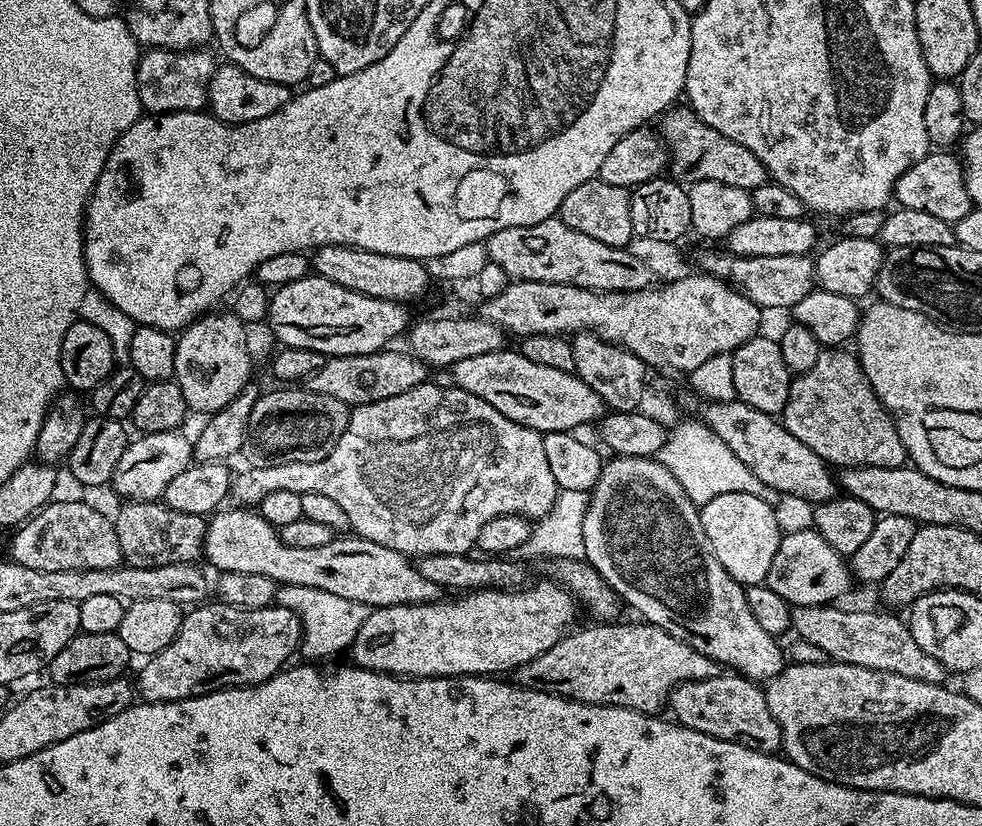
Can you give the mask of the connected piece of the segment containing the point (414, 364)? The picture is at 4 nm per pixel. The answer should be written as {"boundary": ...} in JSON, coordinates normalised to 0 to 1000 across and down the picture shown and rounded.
{"boundary":[[[415,424],[399,425],[364,431],[335,431],[331,435],[328,448],[321,450],[312,461],[312,469],[320,477],[336,477],[336,482],[344,482],[344,487],[362,492],[389,487],[389,482],[401,482],[401,477],[413,477],[413,472],[422,472],[422,467],[437,459],[438,446],[431,436],[427,436]]]}

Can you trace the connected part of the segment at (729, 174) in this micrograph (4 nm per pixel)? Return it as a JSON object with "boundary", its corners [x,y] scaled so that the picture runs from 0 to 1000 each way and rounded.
{"boundary":[[[692,130],[681,131],[670,145],[670,163],[682,190],[683,217],[691,218],[698,225],[707,220],[735,220],[763,234],[767,228],[783,222],[784,214],[776,196],[772,196],[770,188],[760,182],[760,177],[752,177],[752,172],[743,172],[739,162],[731,162],[731,157],[719,153],[704,130]]]}

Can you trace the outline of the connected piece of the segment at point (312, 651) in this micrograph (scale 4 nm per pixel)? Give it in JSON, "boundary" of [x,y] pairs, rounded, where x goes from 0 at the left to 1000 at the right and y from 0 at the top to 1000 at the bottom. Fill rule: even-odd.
{"boundary":[[[320,709],[282,711],[280,730],[295,738],[305,749],[307,795],[318,801],[330,801],[333,794],[342,794],[345,789],[353,791],[357,786],[369,753],[373,753],[376,737],[369,729],[356,729],[356,724],[344,724],[344,719],[332,719],[332,714],[320,714]]]}

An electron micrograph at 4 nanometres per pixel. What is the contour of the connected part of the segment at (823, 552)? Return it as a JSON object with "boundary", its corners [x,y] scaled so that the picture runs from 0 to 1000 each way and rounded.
{"boundary":[[[820,637],[812,644],[799,643],[794,651],[792,671],[788,671],[788,680],[784,680],[784,695],[781,709],[792,719],[792,724],[800,724],[800,729],[812,736],[847,731],[867,707],[870,699],[862,682],[841,651],[826,638]]]}

